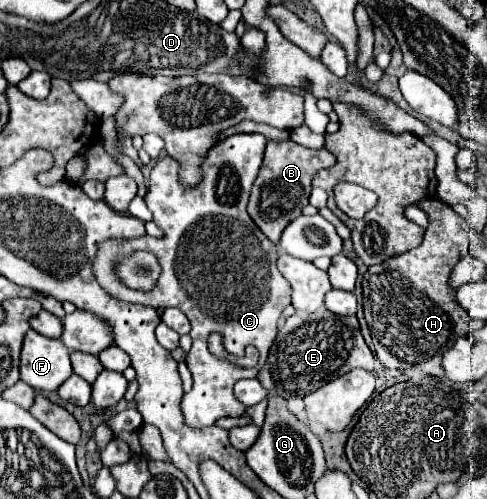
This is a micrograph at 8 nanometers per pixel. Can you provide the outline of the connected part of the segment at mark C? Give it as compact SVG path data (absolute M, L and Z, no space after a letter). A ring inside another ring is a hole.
M238 133L238 135L222 139L216 147L210 149L208 157L204 159L204 165L202 165L204 181L196 189L186 189L180 185L180 181L178 181L180 165L174 157L170 157L170 155L160 157L148 179L146 205L154 213L154 223L162 229L162 237L144 235L144 237L136 237L136 239L126 239L122 255L126 257L136 249L152 251L162 265L162 275L150 293L132 291L132 289L126 289L124 285L118 285L118 279L114 277L114 273L112 273L112 277L108 277L106 283L102 283L104 291L108 295L112 295L114 299L140 297L142 305L176 307L188 317L188 321L192 325L192 331L190 331L192 349L186 355L186 365L194 377L194 387L182 399L182 413L190 427L208 427L208 425L214 425L220 417L246 415L246 405L242 405L234 397L234 383L240 379L258 375L258 371L266 363L268 349L272 347L272 343L276 339L278 319L280 319L282 311L286 309L286 305L290 305L290 283L280 275L280 271L276 267L278 247L272 245L272 241L254 225L254 221L250 219L250 215L246 211L252 183L262 165L264 149L266 149L266 137L258 135L258 133L254 133L254 135ZM212 331L216 331L224 337L226 349L230 355L240 357L248 345L254 345L260 351L258 365L244 369L244 367L230 363L228 359L216 359L208 351L208 335Z

